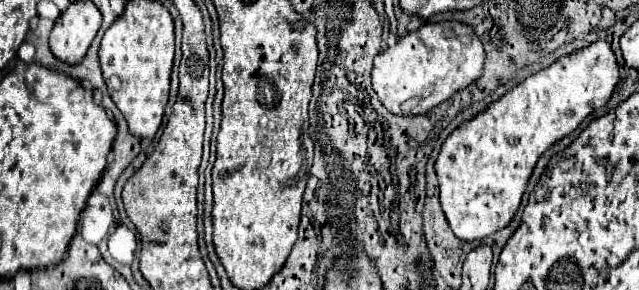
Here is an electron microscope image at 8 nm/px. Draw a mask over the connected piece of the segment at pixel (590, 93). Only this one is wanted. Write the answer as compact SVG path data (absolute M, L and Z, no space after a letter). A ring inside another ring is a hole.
M596 41L584 49L572 51L556 59L546 69L526 77L498 101L488 105L476 117L464 121L444 141L436 159L436 175L440 185L440 203L454 235L466 243L482 241L504 229L516 215L522 195L538 159L560 139L570 135L592 111L604 107L618 83L618 63L606 41Z

